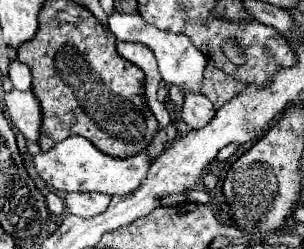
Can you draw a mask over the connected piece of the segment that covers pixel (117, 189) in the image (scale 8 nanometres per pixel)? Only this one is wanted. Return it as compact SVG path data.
M68 137L56 143L50 151L44 151L44 153L40 151L38 155L34 155L32 161L36 165L38 175L60 193L98 191L108 195L126 195L128 191L134 191L142 183L150 167L146 151L128 159L114 159L98 151L86 137Z

